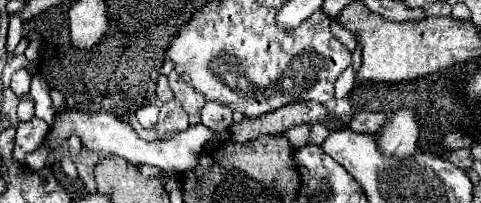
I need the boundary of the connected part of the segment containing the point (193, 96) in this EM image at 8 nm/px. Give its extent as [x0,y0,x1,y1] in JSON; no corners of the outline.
[170,73,206,125]

